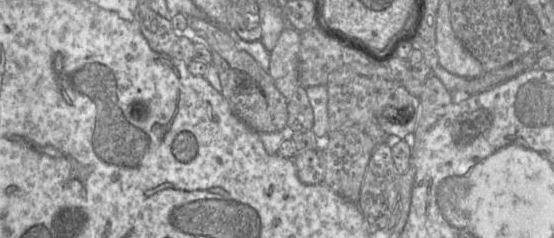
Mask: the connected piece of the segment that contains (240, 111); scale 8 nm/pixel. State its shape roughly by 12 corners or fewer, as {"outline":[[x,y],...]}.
{"outline":[[190,18],[231,112],[257,133],[287,130],[267,70],[210,20]]}

